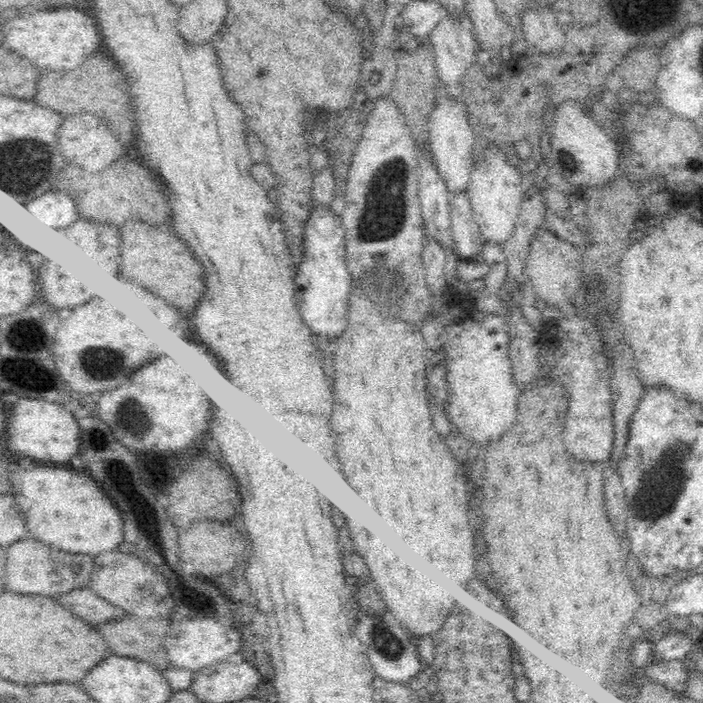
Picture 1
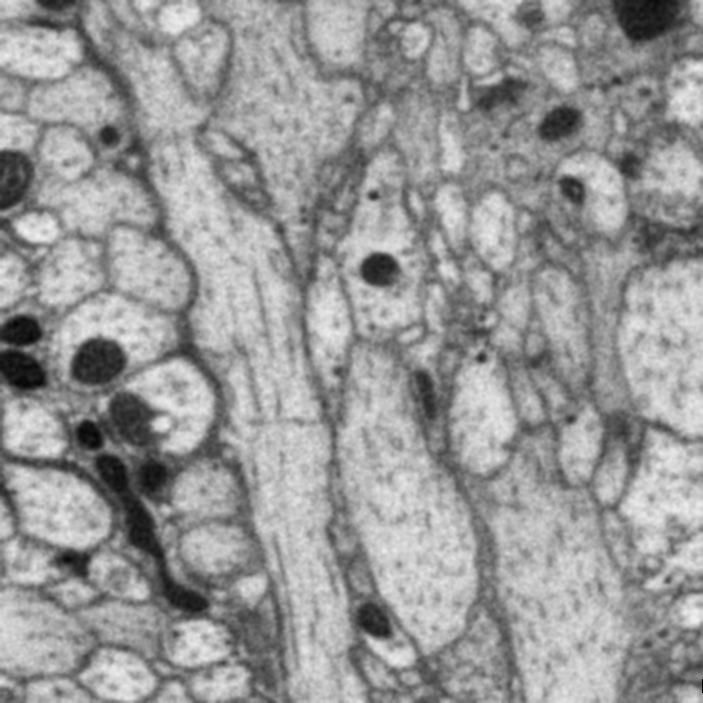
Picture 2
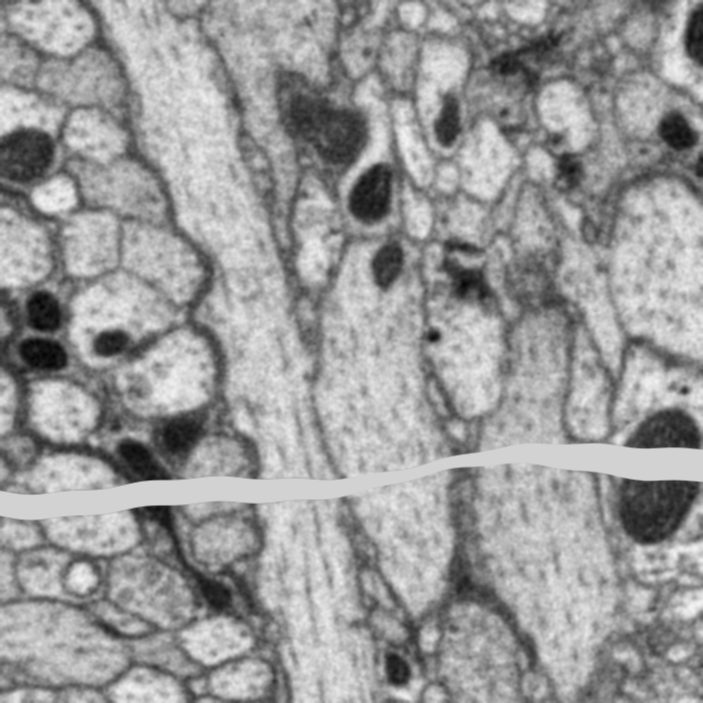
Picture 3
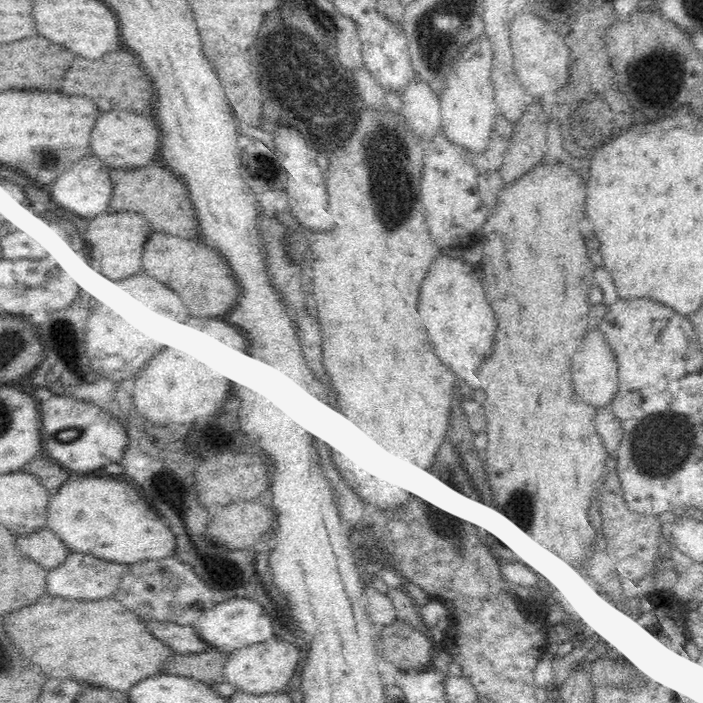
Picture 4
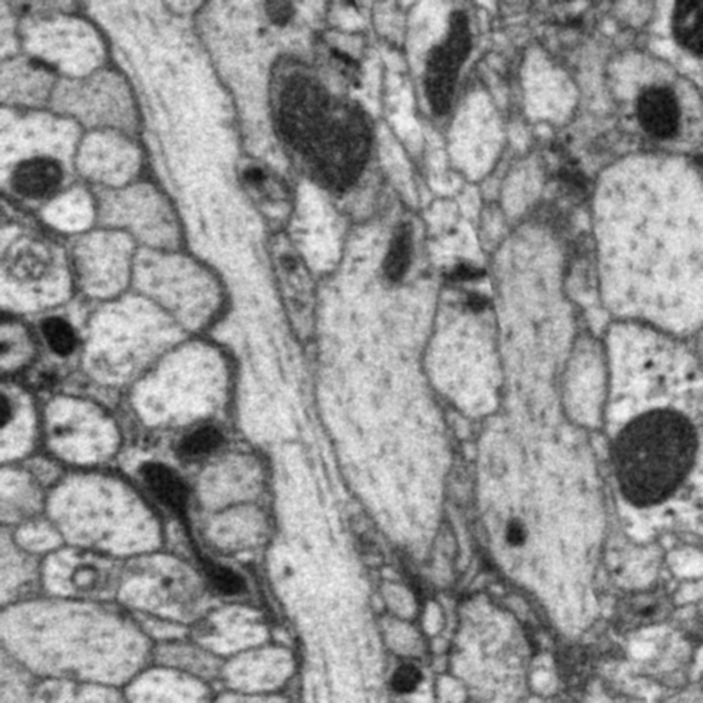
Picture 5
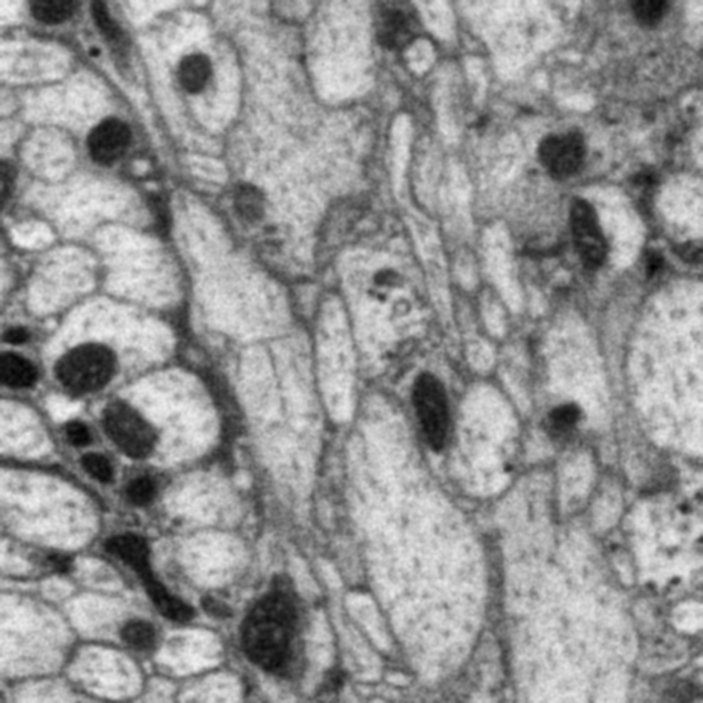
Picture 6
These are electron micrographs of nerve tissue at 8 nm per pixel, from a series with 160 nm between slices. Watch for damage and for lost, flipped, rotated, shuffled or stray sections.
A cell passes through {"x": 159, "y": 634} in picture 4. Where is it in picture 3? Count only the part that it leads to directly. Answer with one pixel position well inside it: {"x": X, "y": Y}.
{"x": 106, "y": 612}

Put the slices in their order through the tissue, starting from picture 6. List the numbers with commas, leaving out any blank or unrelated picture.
6, 2, 1, 3, 5, 4

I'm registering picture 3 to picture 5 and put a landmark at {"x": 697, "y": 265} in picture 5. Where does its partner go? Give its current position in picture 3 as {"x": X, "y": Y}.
{"x": 702, "y": 260}

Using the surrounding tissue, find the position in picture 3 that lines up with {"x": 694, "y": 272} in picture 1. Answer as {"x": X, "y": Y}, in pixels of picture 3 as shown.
{"x": 686, "y": 265}

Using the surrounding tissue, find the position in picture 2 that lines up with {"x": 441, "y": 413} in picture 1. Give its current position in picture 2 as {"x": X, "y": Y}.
{"x": 437, "y": 418}

